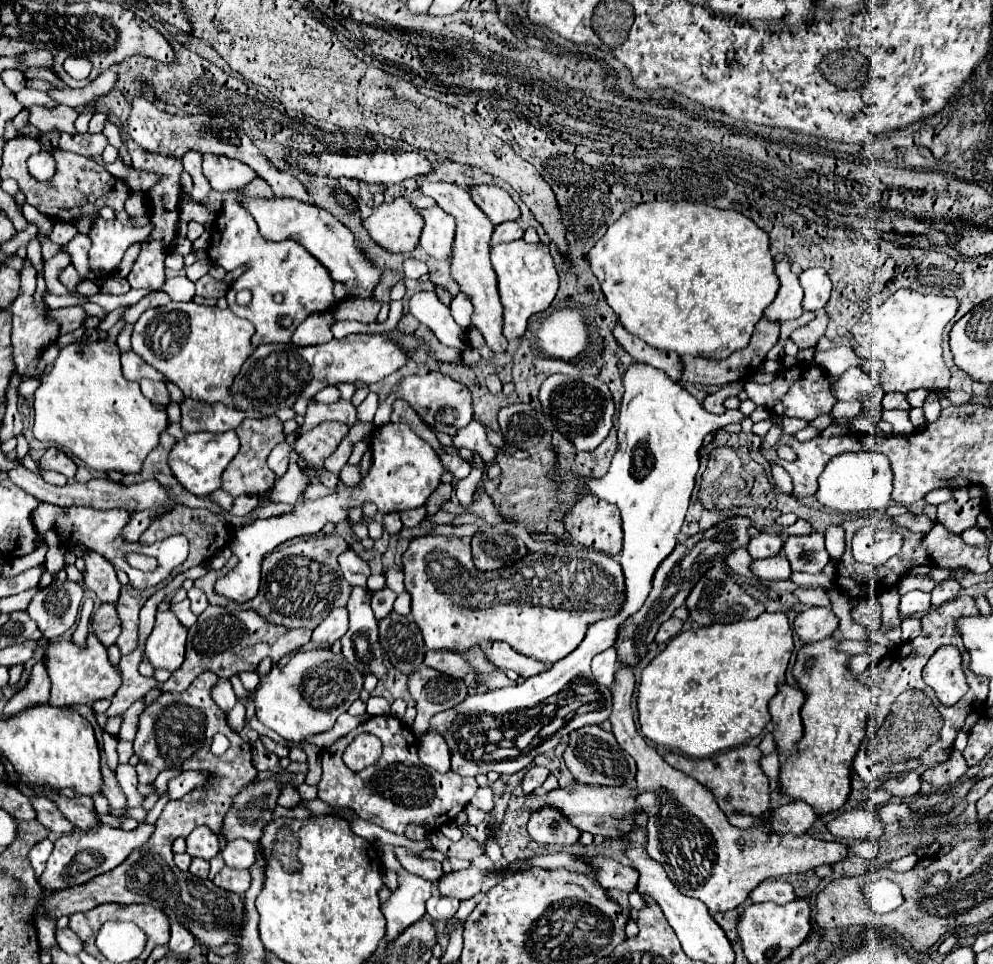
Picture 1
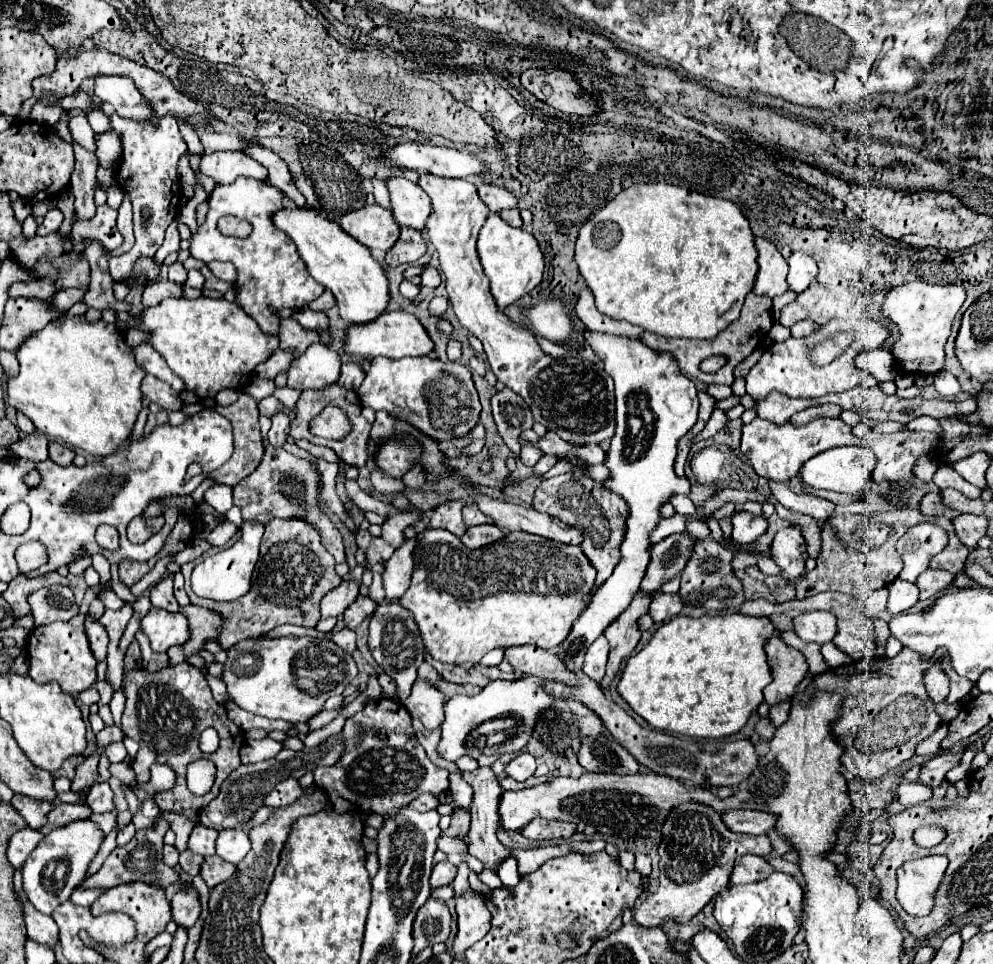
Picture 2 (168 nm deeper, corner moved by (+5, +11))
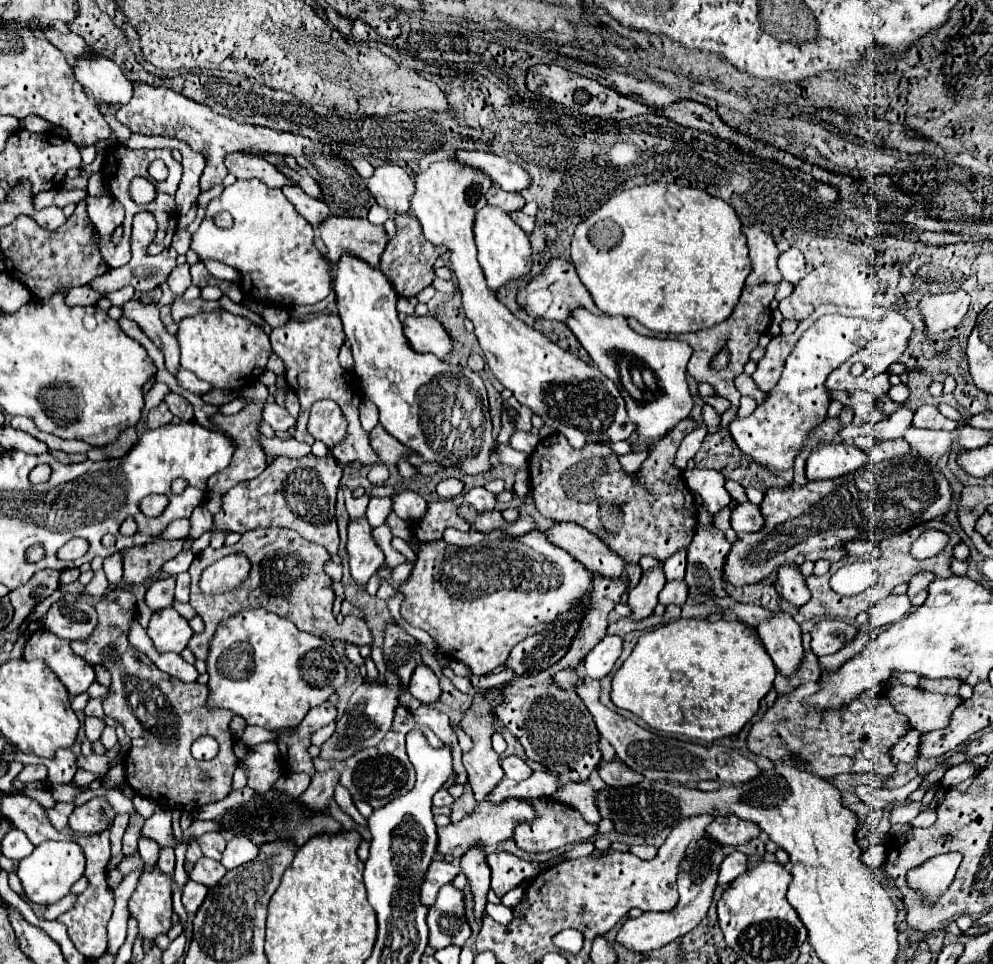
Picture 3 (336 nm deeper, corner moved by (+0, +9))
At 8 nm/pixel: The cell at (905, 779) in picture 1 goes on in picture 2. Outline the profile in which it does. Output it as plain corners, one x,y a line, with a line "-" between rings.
939,754
931,760
927,760
923,766
921,766
921,772
919,772
919,780
927,786
939,786
945,778
945,774
957,766
961,760
961,754

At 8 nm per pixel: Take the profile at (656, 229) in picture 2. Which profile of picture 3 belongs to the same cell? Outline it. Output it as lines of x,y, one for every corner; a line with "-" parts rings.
654,182
648,184
648,186
634,186
630,190
624,190
618,196
610,198
606,204
602,204
586,220
582,220
576,226
576,232
574,232
574,238
572,238
572,262
574,262
574,268
576,268
582,284
590,292
594,304
598,306
598,310
602,310
608,316
624,316
624,318
632,316
640,324
644,324
646,328
650,328
654,332
674,332
674,334
698,332
702,328
712,328
712,326
724,322
730,316
730,312
734,310
734,306
738,304
744,280
752,272
752,262
748,258
746,236
740,230
740,220
738,220
734,208
730,204
726,204
724,200
714,198
714,196
702,192
702,190
682,188
682,186
676,186
674,183
663,182

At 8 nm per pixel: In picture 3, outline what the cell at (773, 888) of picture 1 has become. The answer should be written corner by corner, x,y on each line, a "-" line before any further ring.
730,850
726,854
726,858
722,860
722,866
718,868
718,884
728,884
732,882
736,876
746,872
746,854
738,852
738,850

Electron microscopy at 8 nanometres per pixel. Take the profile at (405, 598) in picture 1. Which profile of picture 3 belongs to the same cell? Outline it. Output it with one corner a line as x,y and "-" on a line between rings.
404,562
404,564
396,566
396,568
392,570
394,586
402,586
404,582
408,582
408,578
410,578
410,570
412,570
412,564
410,564
410,562

